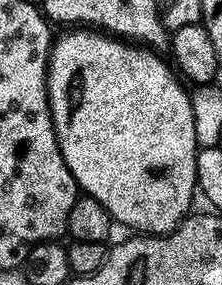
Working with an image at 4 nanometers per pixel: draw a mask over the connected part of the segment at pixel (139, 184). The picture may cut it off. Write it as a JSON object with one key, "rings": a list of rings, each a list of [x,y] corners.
{"rings":[[[67,29],[63,36],[56,38],[51,44],[51,54],[47,56],[47,100],[51,110],[51,120],[57,133],[57,145],[61,149],[61,157],[65,157],[65,165],[69,165],[69,173],[73,173],[80,192],[92,195],[112,217],[116,224],[124,223],[132,227],[132,232],[149,235],[168,235],[175,230],[192,210],[191,198],[197,195],[196,173],[197,155],[200,146],[197,141],[197,129],[193,129],[193,105],[190,94],[185,90],[180,76],[166,62],[158,59],[154,50],[131,41],[124,41],[116,36],[108,35],[98,29]]]}

